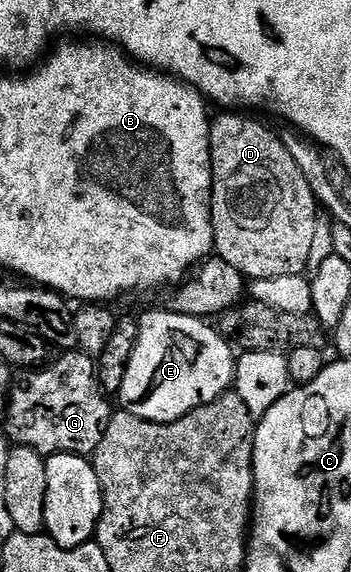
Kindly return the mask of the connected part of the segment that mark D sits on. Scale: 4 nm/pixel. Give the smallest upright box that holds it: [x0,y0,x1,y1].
[211,112,318,280]

